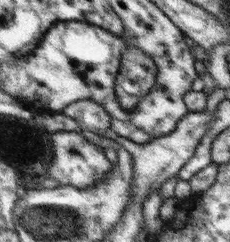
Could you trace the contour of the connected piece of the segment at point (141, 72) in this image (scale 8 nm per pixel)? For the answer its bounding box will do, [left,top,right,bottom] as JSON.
[116,46,160,108]

